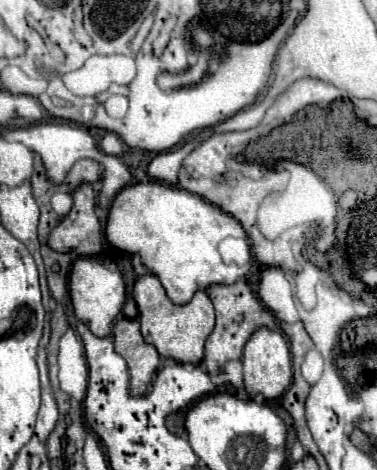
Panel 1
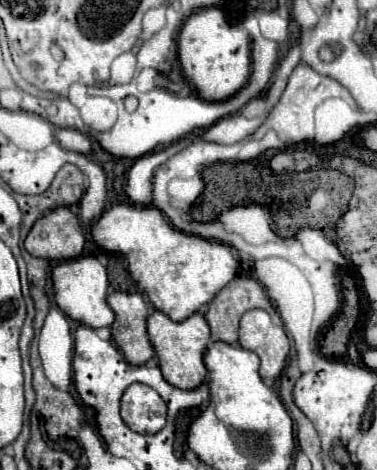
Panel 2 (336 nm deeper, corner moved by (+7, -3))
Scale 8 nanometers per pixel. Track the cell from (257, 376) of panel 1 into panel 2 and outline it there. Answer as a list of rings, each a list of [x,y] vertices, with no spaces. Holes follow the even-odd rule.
[[[253,309],[241,317],[239,345],[259,355],[259,375],[263,379],[277,379],[281,375],[289,353],[289,339],[283,327],[275,325],[265,311]]]

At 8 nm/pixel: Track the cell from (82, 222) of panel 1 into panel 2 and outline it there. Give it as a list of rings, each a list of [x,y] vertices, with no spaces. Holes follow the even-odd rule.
[[[57,207],[41,217],[25,239],[25,249],[45,259],[75,259],[81,255],[83,245],[79,217],[69,207]]]

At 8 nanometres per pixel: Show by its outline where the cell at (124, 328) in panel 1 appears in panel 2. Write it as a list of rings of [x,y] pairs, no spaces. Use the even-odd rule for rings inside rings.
[[[119,291],[111,293],[107,303],[115,313],[111,333],[117,347],[131,365],[145,365],[155,355],[145,329],[145,319],[149,315],[147,303],[139,293]]]

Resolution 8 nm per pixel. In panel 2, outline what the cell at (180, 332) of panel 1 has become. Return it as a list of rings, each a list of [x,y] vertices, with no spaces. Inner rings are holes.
[[[153,311],[147,317],[147,333],[159,357],[159,367],[161,367],[165,381],[181,389],[193,389],[205,381],[207,369],[203,363],[203,355],[207,351],[207,345],[211,343],[211,329],[201,313],[193,313],[185,321],[173,323],[165,313]]]

